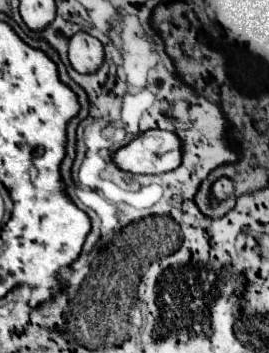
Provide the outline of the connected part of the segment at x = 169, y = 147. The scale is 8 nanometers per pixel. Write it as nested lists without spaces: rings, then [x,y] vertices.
[[[161,129],[139,133],[127,147],[113,153],[115,165],[123,171],[149,175],[173,171],[181,165],[181,159],[181,139],[173,131]]]

